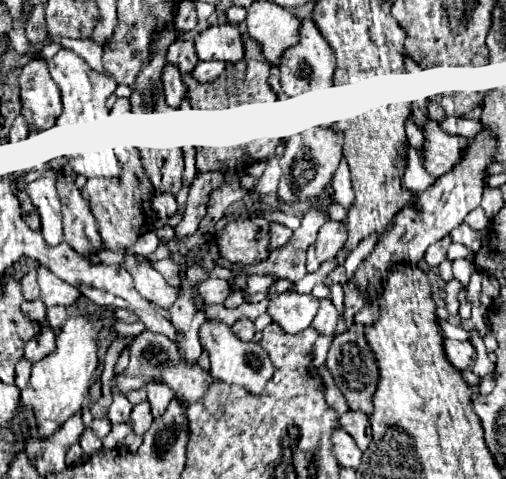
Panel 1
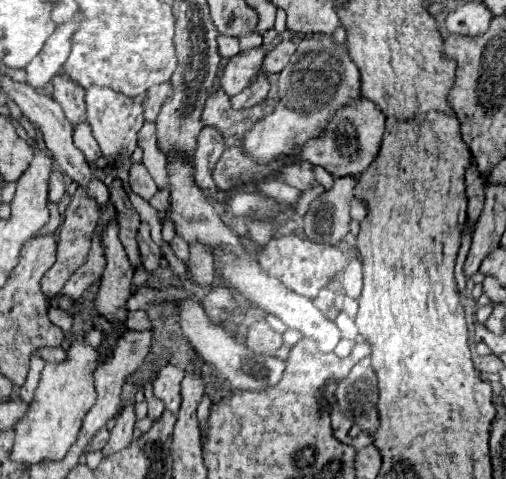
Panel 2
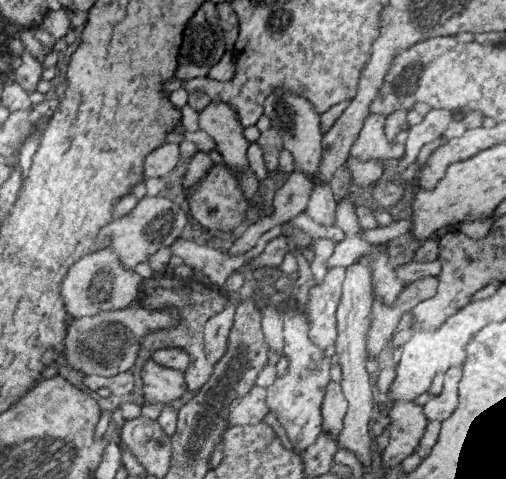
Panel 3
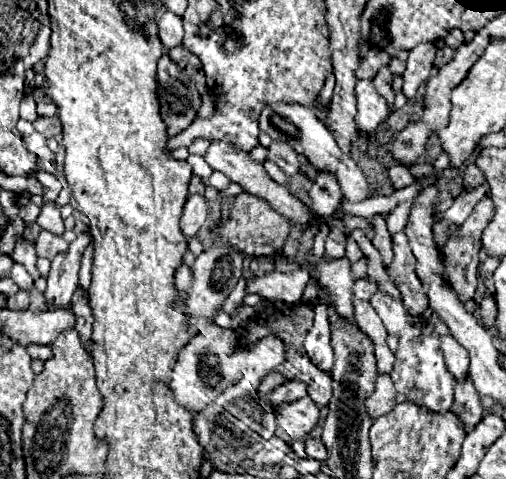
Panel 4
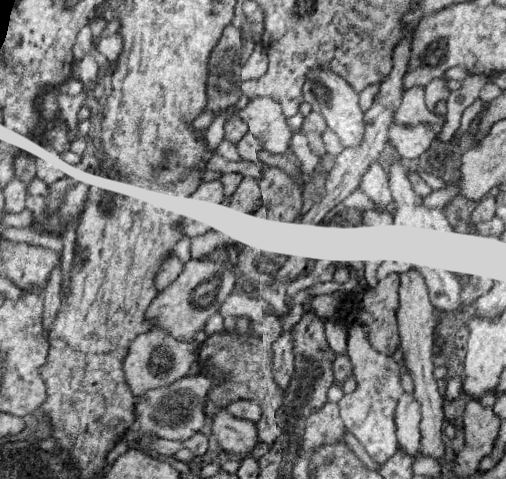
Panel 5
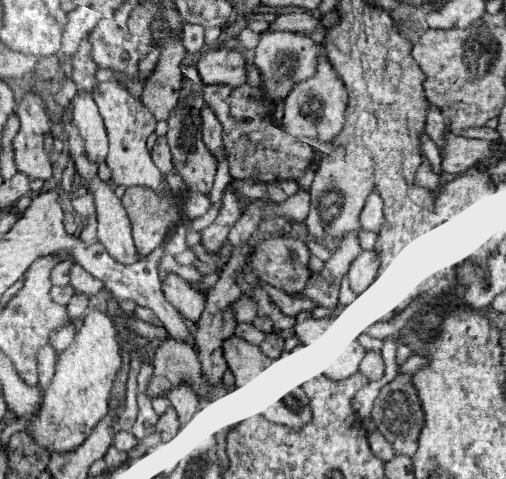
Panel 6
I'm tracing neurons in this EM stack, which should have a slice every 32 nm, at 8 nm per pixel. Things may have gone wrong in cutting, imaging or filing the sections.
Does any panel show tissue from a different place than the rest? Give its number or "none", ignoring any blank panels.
none

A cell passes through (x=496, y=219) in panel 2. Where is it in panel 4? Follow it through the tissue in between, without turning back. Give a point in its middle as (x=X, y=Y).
(x=61, y=281)

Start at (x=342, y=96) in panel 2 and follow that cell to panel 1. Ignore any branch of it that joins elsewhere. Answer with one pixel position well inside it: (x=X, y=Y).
(x=277, y=29)

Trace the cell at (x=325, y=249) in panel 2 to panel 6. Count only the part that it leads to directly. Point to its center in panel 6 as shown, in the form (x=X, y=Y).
(x=282, y=263)

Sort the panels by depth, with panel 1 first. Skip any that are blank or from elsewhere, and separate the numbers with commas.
1, 6, 5, 3, 4, 2

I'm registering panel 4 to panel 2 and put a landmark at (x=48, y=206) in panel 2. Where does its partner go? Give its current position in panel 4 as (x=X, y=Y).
(x=495, y=288)

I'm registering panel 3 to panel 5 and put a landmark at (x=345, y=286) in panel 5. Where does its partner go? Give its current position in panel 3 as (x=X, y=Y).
(x=288, y=276)

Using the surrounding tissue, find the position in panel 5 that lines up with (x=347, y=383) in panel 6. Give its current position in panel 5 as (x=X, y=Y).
(x=262, y=89)

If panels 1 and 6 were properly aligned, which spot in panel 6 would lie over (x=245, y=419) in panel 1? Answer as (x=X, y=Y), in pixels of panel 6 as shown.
(x=286, y=458)

